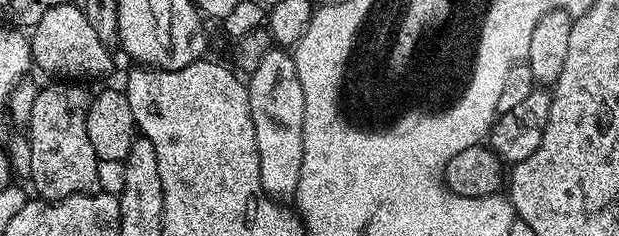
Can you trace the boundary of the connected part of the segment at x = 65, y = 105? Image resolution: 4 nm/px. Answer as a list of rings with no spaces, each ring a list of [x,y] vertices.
[[[80,83],[48,85],[37,92],[26,126],[29,153],[26,156],[28,173],[32,176],[35,196],[46,202],[57,202],[79,193],[93,194],[98,189],[100,158],[86,135],[86,115],[93,94],[87,93]]]

